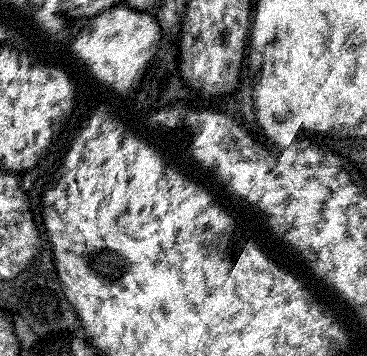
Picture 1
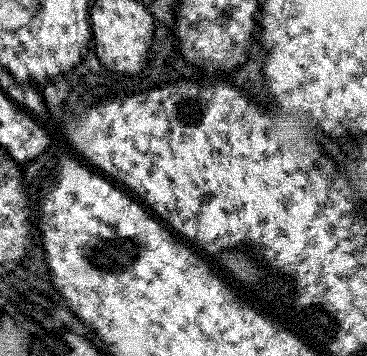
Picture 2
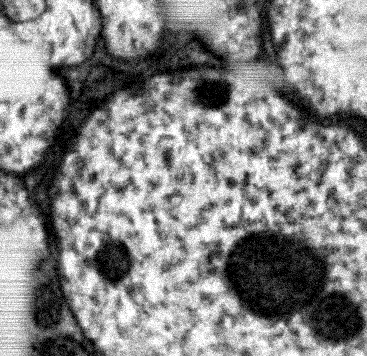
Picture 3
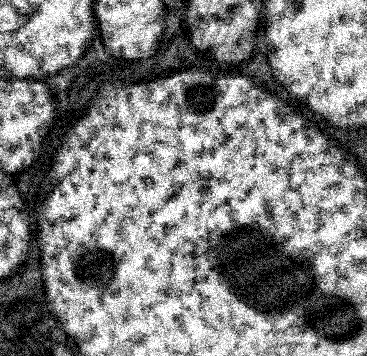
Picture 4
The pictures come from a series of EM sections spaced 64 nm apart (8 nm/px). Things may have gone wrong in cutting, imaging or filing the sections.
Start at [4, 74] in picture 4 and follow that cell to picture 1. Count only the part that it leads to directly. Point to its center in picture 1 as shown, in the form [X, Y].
[21, 115]

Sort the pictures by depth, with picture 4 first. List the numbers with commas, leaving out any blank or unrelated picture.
4, 2, 1, 3

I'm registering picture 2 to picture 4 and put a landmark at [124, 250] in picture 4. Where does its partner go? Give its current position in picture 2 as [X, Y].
[145, 237]

